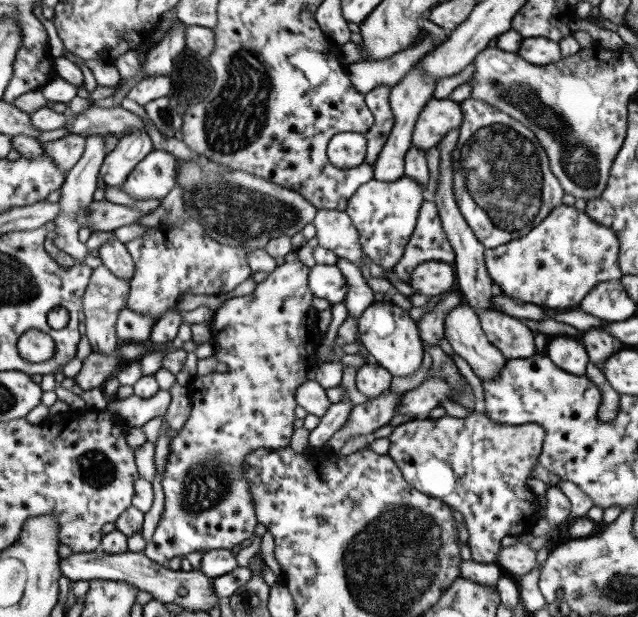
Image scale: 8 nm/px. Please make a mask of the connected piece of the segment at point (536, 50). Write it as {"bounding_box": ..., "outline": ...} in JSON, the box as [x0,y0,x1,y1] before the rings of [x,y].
{"bounding_box":[516,36,561,66],"outline":[[[543,36],[522,39],[516,53],[525,62],[536,66],[544,66],[561,59],[558,43]]]}

